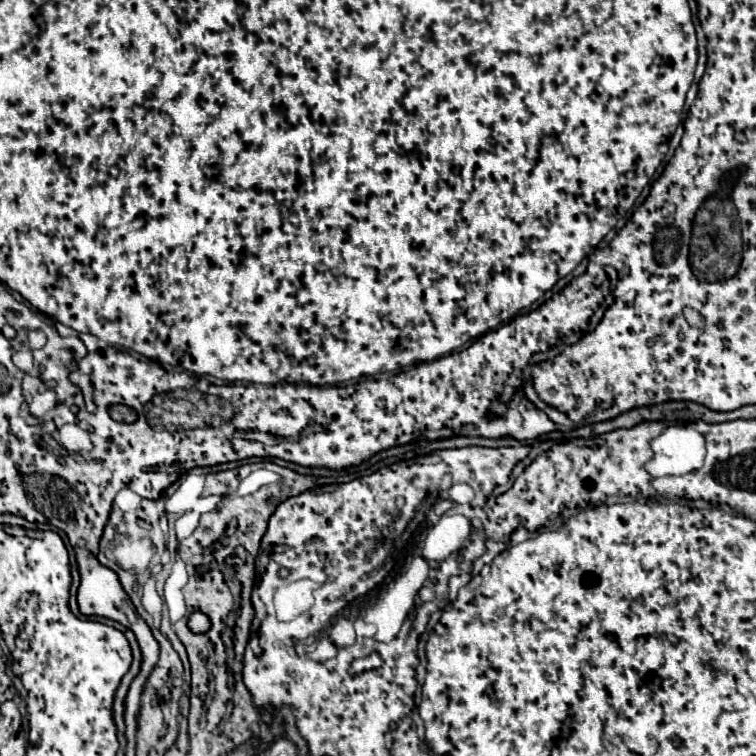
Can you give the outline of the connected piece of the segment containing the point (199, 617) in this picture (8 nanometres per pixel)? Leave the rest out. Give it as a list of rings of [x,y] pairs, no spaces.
[[[196,611],[196,613],[190,615],[190,619],[188,619],[188,627],[190,627],[190,631],[194,631],[194,633],[206,633],[206,631],[210,631],[210,619],[208,619],[204,613]]]

